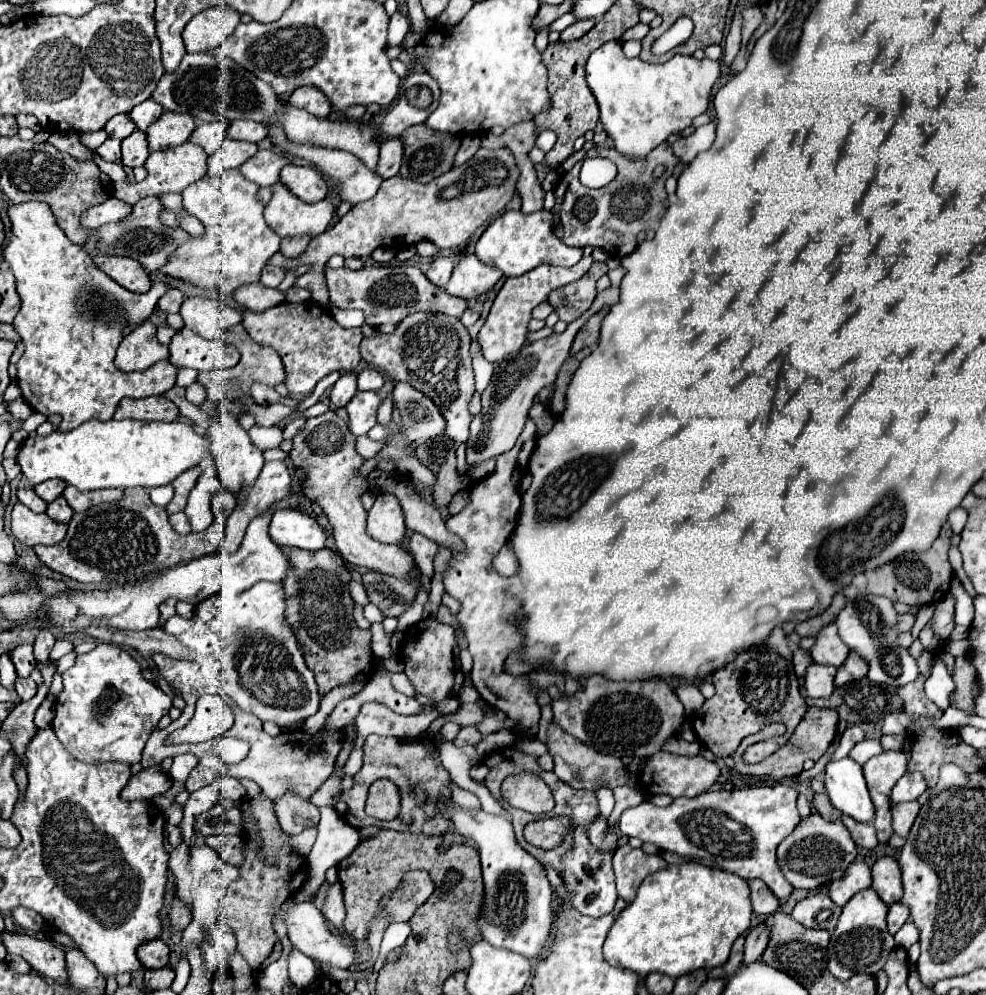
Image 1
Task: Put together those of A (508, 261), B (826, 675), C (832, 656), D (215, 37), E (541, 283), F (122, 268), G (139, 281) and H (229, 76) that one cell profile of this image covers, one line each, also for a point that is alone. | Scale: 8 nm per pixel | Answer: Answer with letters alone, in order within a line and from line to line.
A
B
C
D
E
F G
H

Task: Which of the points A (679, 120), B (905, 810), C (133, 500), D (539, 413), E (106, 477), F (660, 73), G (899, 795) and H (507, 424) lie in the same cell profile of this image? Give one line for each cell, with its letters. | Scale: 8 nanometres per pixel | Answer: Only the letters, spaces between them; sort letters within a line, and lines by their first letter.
A F
B
C
D
E
G
H

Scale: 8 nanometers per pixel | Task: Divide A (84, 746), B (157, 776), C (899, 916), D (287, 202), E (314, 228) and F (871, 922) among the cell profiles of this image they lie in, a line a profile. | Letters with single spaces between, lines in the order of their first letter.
A
B
C
D E
F

